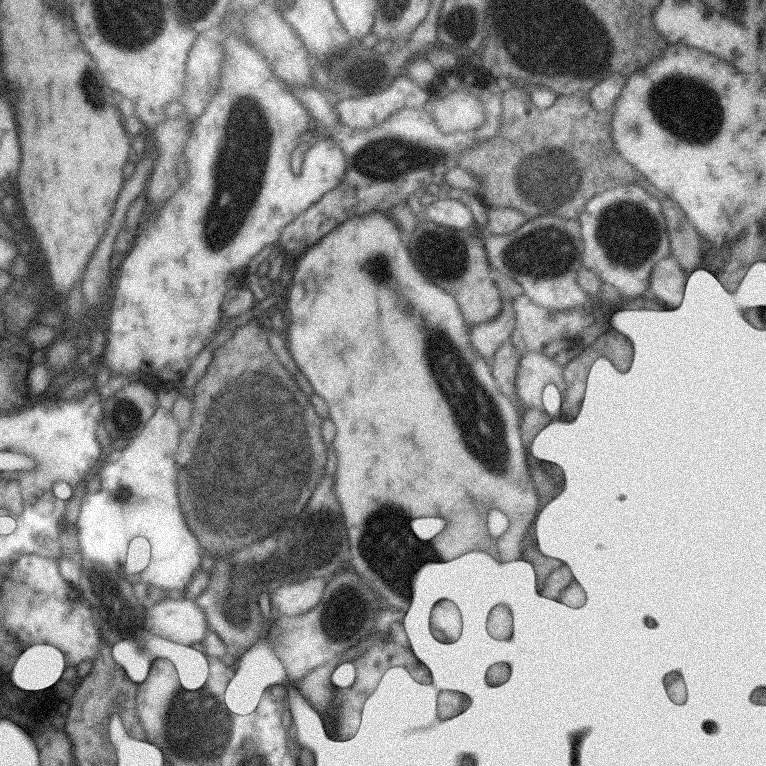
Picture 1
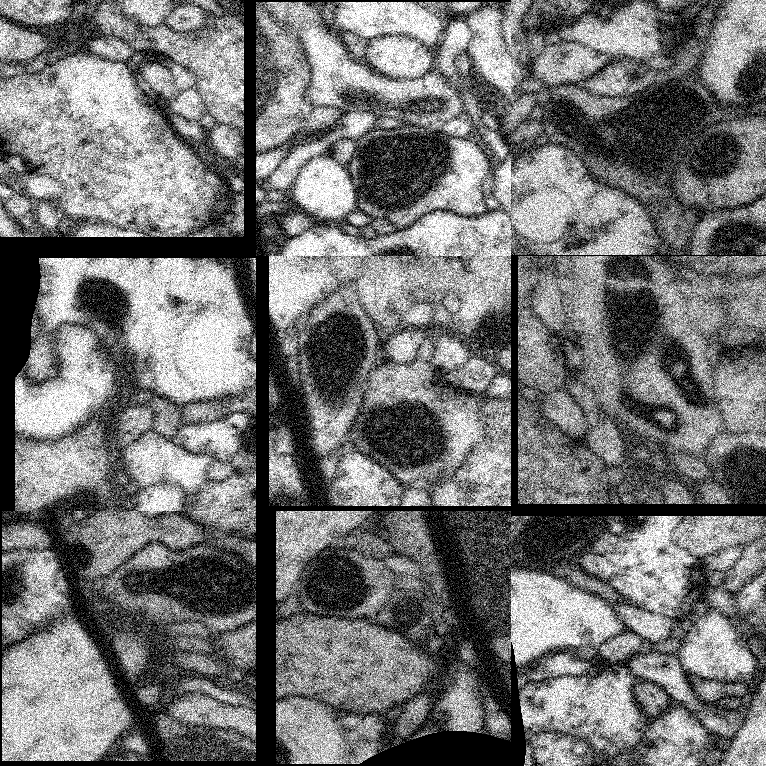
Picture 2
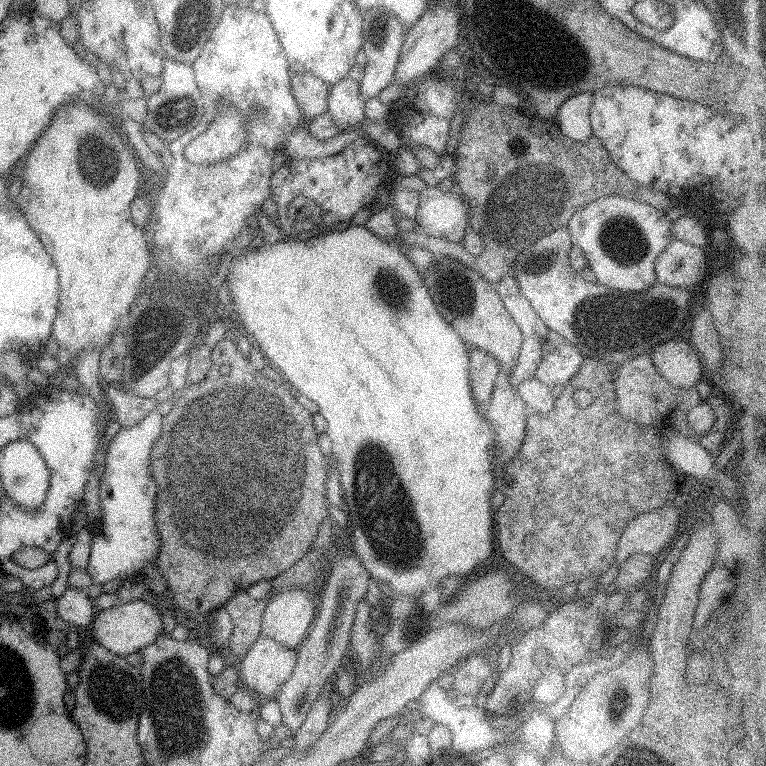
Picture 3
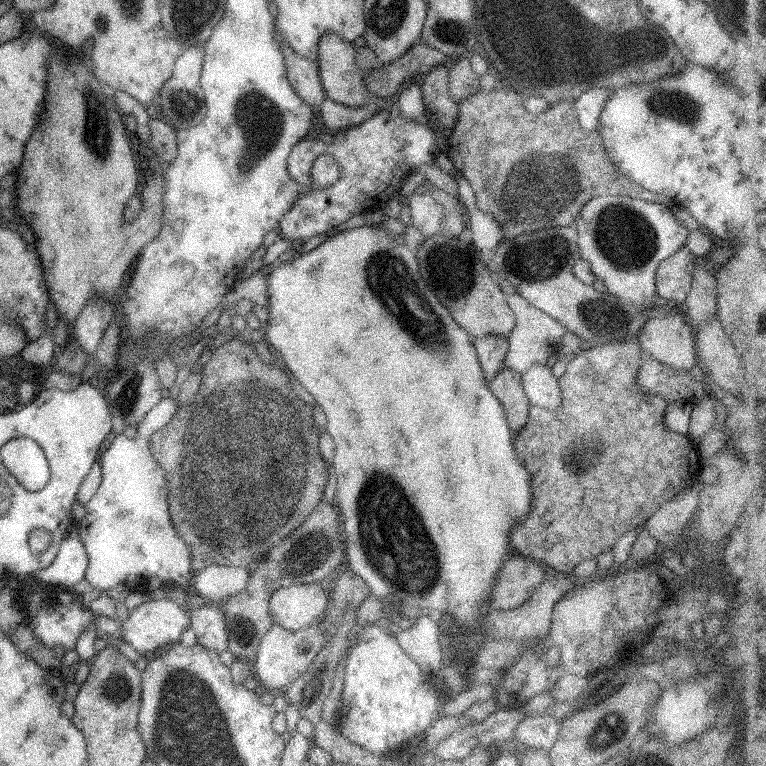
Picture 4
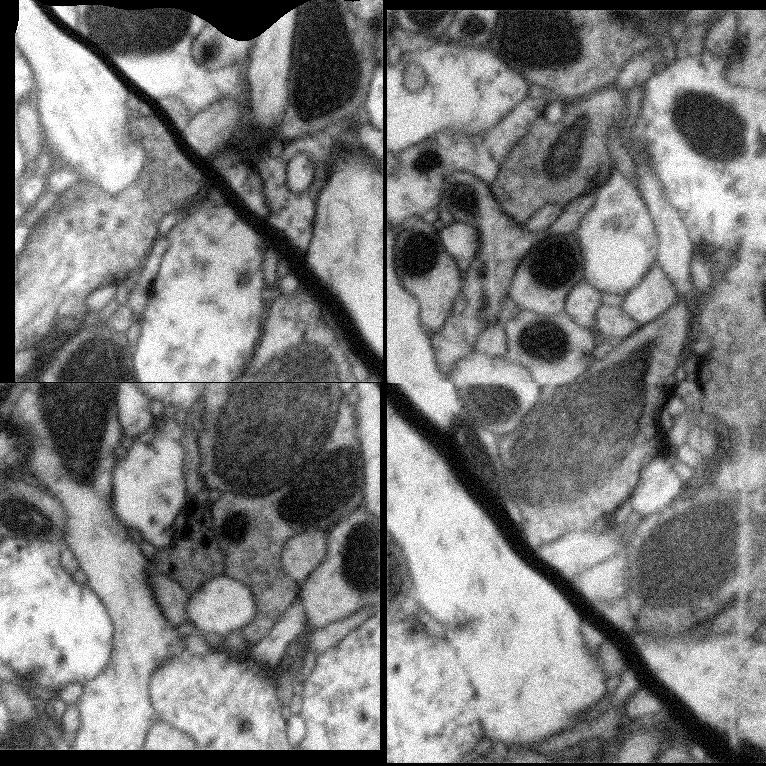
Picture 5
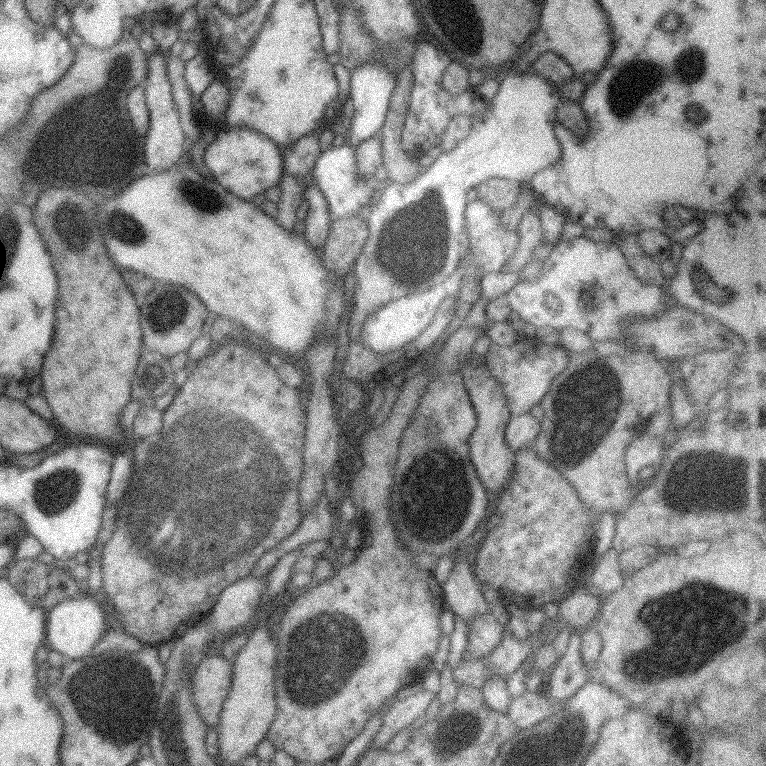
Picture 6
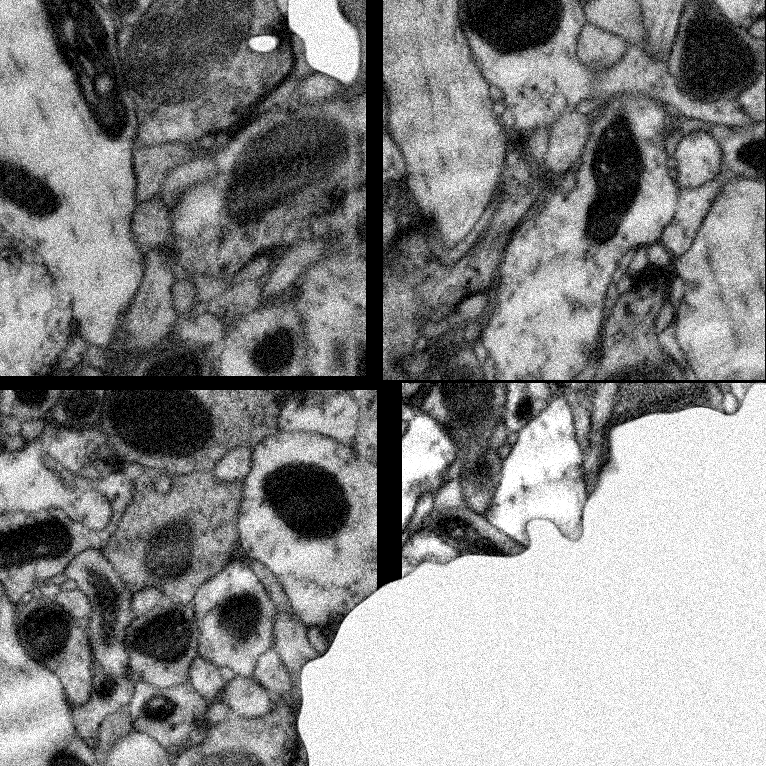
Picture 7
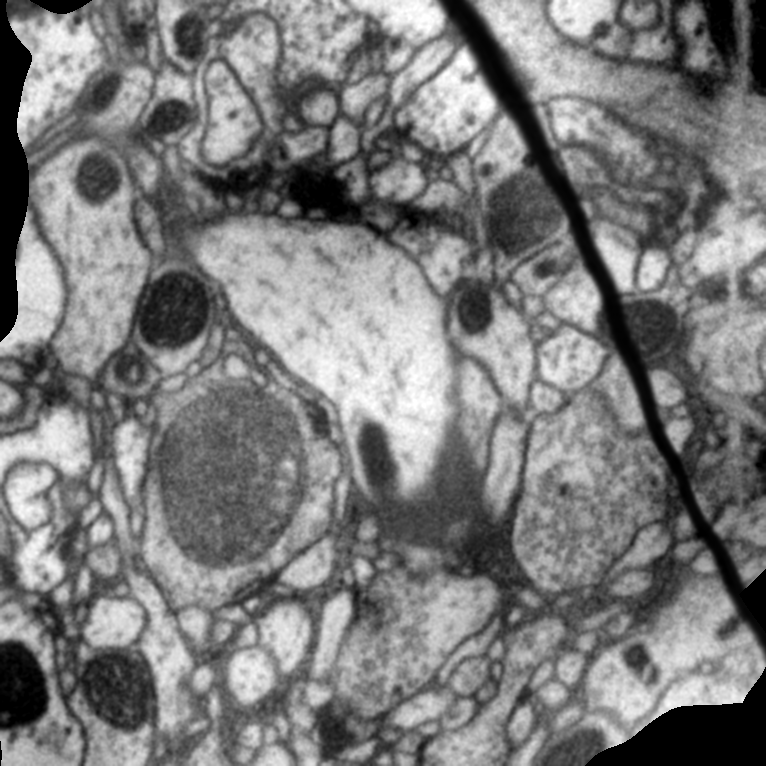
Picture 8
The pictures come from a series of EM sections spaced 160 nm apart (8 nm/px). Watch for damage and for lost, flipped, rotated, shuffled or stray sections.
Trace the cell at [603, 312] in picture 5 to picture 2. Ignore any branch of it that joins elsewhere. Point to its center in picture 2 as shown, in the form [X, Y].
[402, 348]

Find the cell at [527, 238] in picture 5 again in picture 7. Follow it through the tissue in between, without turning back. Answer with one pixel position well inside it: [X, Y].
[94, 576]

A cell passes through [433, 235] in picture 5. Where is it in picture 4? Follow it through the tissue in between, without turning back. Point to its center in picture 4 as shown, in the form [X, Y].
[454, 270]

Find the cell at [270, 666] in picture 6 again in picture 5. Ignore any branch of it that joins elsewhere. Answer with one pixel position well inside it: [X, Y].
[302, 554]

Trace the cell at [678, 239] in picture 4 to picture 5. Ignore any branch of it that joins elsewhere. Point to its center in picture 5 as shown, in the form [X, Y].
[619, 245]

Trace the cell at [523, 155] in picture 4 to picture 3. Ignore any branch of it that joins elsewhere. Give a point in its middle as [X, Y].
[521, 177]

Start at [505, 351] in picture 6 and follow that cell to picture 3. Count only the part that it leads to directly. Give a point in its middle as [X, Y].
[565, 361]

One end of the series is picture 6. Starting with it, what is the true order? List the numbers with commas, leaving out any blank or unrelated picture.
6, 2, 8, 3, 4, 1, 7, 5

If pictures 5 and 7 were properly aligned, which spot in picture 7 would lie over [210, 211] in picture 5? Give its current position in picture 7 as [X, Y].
[561, 223]

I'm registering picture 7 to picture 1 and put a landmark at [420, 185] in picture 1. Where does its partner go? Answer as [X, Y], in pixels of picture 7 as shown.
[31, 575]

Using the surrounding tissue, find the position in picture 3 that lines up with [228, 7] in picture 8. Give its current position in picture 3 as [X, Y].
[219, 12]

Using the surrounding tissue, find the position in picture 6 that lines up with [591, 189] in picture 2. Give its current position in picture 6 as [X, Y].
[41, 93]

